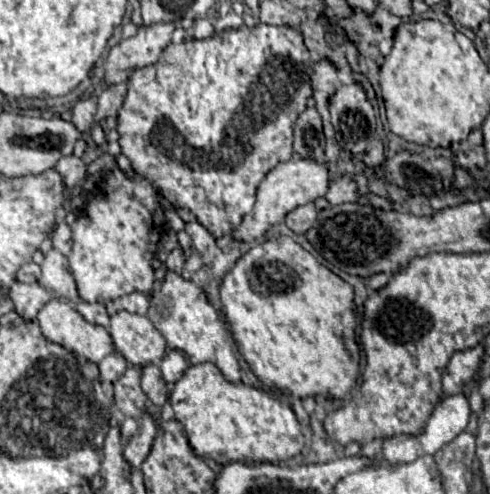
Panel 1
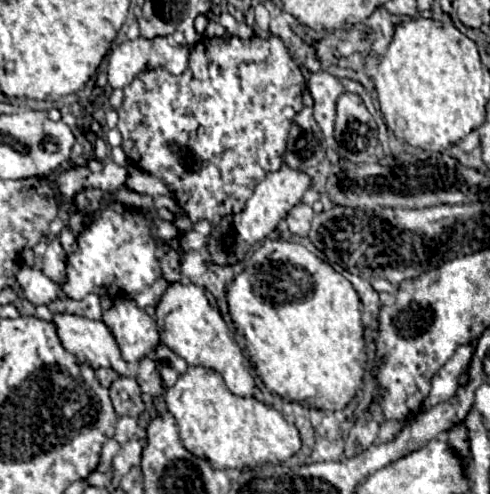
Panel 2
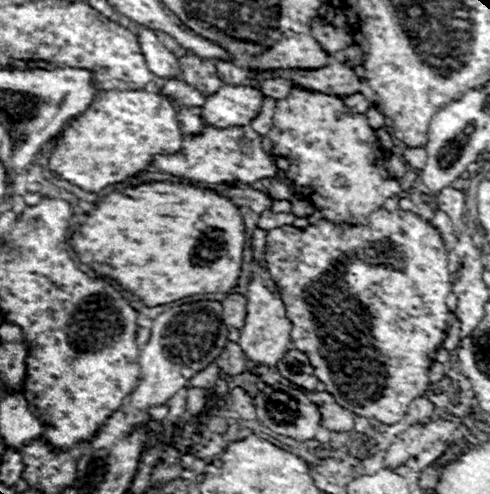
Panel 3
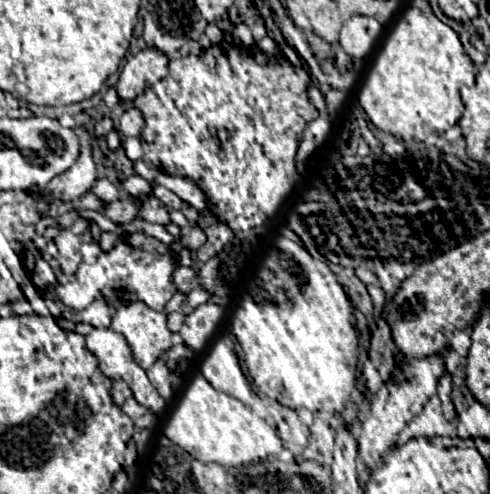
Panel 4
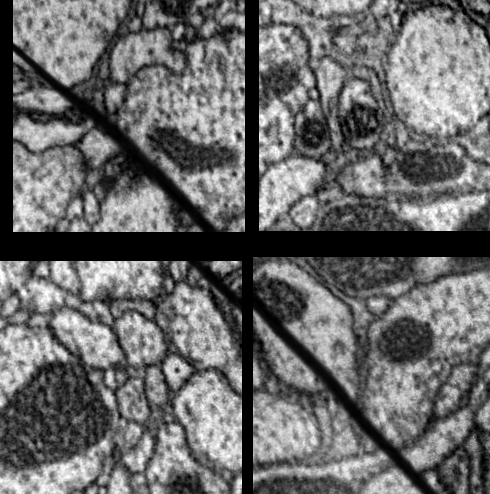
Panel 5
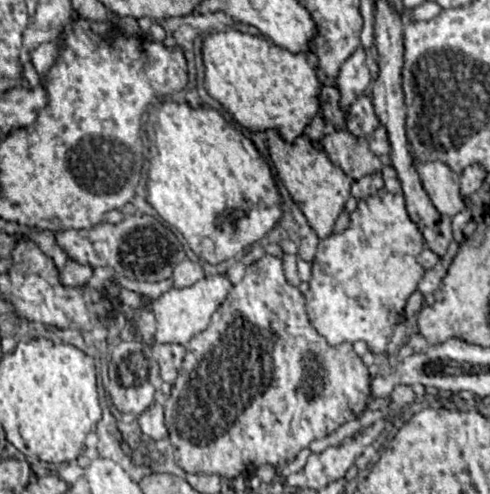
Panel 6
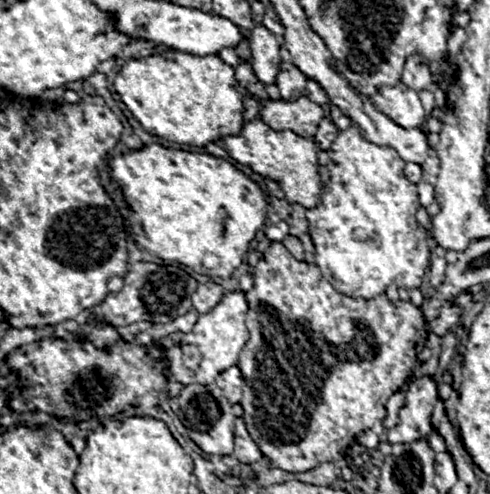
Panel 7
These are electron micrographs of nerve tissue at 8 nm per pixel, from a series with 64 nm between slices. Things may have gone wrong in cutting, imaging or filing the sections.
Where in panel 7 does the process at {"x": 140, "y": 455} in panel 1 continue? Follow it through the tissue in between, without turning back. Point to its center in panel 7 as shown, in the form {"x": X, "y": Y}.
{"x": 263, "y": 45}

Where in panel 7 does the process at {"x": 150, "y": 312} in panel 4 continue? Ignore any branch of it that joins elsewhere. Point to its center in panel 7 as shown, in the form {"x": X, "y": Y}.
{"x": 300, "y": 116}

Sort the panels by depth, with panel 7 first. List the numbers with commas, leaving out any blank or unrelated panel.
7, 6, 3, 1, 5, 2, 4

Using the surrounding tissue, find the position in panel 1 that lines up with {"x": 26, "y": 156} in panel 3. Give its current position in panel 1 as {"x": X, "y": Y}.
{"x": 304, "y": 477}

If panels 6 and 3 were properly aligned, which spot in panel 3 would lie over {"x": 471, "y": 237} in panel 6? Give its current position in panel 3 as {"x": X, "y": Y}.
{"x": 362, "y": 54}

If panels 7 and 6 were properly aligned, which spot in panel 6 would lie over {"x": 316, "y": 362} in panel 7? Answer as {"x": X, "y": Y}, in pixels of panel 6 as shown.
{"x": 256, "y": 382}

